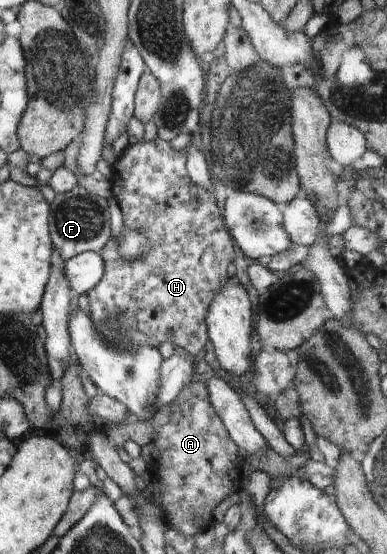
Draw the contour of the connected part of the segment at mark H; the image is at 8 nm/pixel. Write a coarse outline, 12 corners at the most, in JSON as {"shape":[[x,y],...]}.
{"shape":[[186,149],[112,164],[111,198],[151,250],[113,237],[89,318],[131,353],[192,357],[235,244]]}

